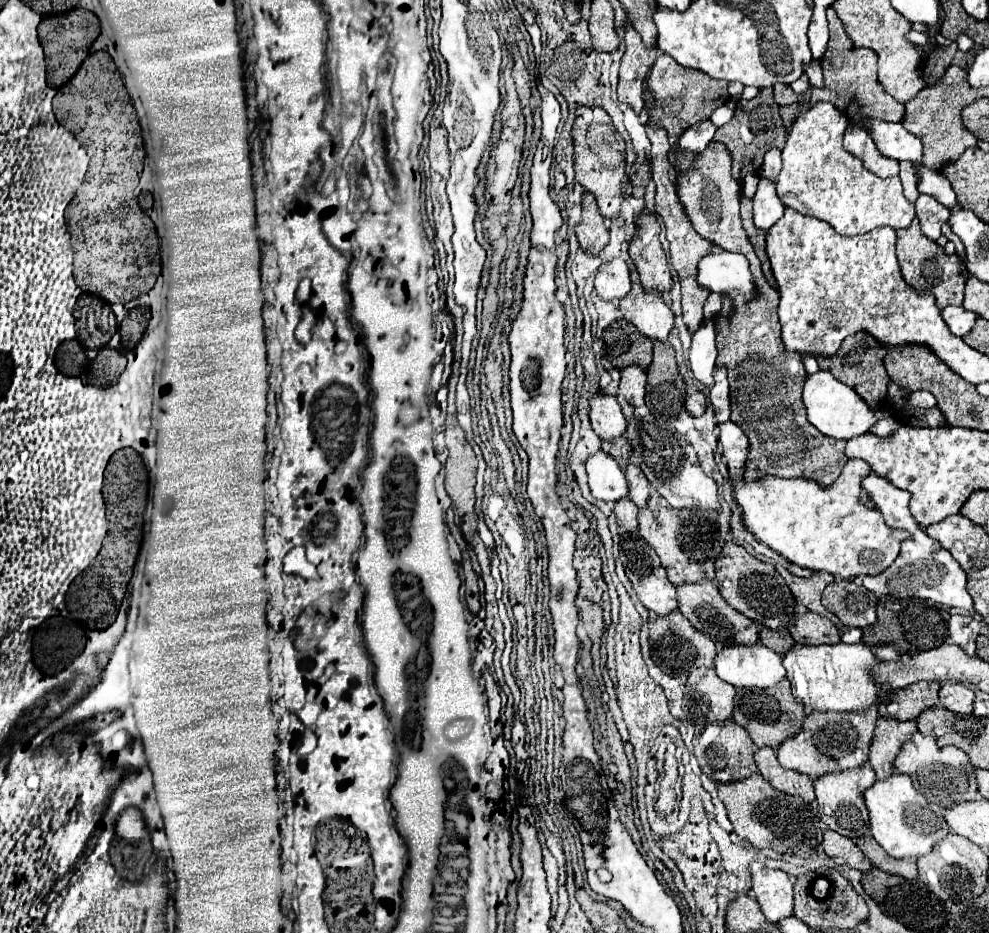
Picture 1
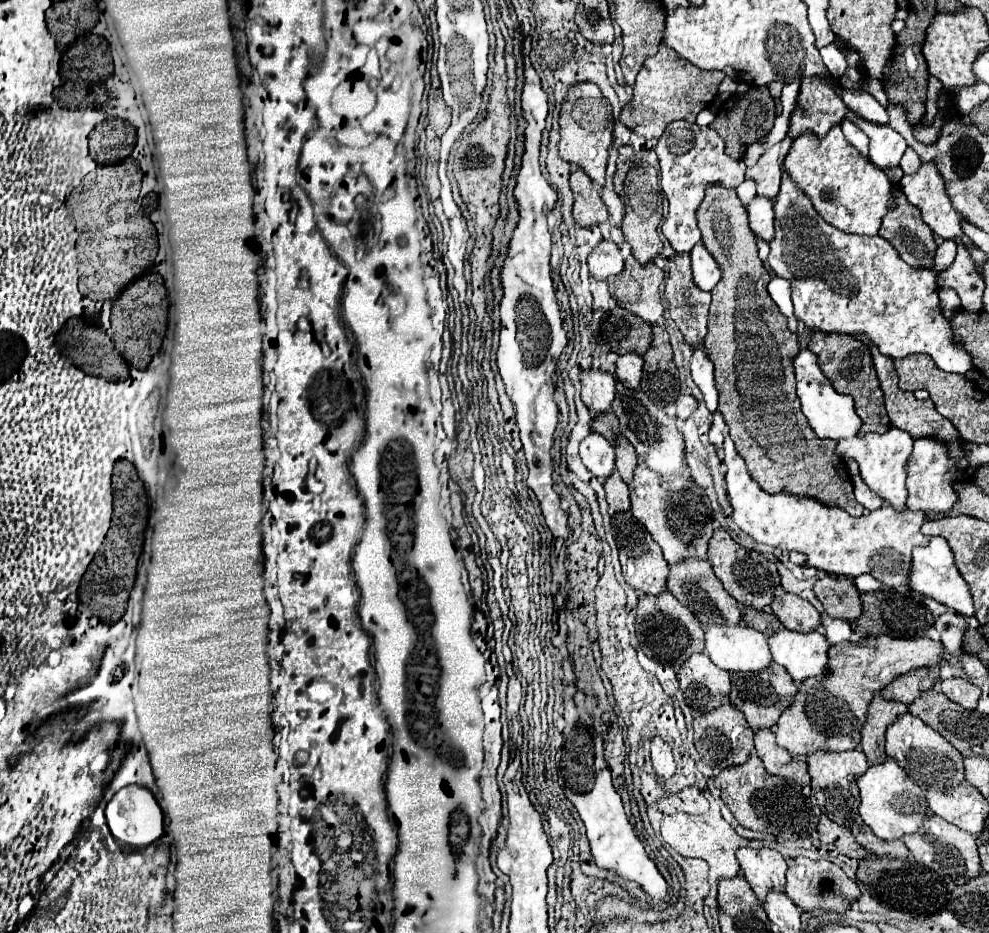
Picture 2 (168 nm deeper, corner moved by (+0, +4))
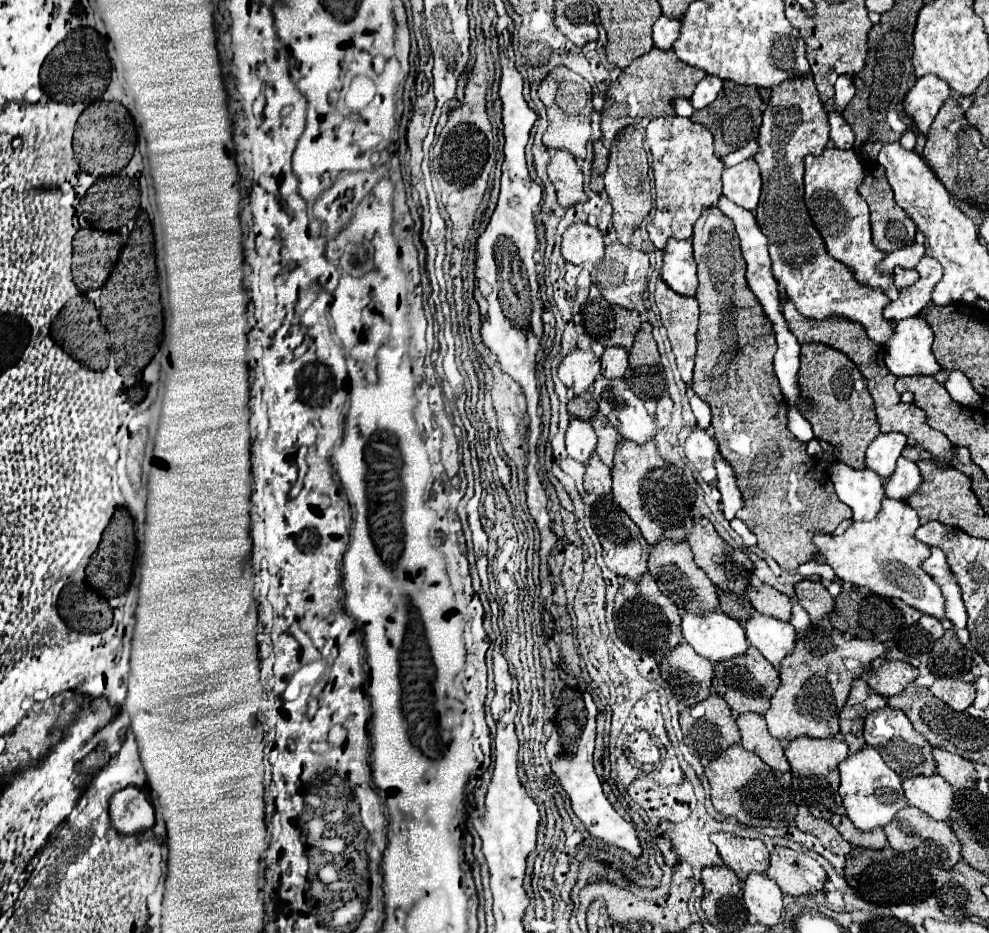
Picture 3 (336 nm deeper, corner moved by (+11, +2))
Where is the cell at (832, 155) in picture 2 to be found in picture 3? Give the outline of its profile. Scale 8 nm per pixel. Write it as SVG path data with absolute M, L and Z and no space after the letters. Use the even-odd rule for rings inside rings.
M826 148L820 156L808 154L804 158L806 172L804 172L804 200L806 208L818 226L818 232L826 240L828 252L834 254L836 260L844 262L846 266L854 268L856 280L870 284L874 288L886 290L886 294L896 300L898 290L892 284L892 274L880 274L876 272L876 262L884 258L872 246L872 236L870 236L870 210L866 200L858 194L860 184L866 178L866 168L858 160L854 152L838 150L838 148Z

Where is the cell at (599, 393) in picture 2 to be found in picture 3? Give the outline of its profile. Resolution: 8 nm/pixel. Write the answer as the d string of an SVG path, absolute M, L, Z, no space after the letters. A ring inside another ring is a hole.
M574 350L558 366L560 380L576 396L582 396L584 392L588 392L594 386L598 374L600 374L600 360L590 350L588 352Z

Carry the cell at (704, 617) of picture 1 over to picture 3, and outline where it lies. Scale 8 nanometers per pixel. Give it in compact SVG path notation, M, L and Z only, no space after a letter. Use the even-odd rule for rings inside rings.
M658 542L650 550L650 560L648 560L650 574L654 576L660 592L668 596L682 612L690 614L712 614L712 610L720 608L716 586L710 582L710 578L696 566L692 558L692 550L688 542Z

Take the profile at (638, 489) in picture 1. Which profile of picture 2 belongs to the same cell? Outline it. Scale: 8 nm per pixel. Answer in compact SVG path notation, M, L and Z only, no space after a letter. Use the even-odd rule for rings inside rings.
M621 434L615 438L615 468L619 470L621 478L629 484L633 480L633 470L639 462L635 448L631 446L631 442L627 438L623 438Z

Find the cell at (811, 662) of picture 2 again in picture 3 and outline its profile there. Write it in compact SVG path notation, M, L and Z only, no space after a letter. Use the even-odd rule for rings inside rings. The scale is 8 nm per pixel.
M754 614L750 620L746 620L744 630L748 632L750 646L758 648L762 656L776 668L780 668L780 662L796 648L796 630L788 622Z

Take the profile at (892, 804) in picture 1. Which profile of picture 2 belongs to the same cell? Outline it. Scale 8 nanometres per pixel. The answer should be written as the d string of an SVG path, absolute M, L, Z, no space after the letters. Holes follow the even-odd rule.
M883 760L879 764L871 764L863 776L857 780L861 806L859 814L863 822L883 840L903 838L905 834L913 834L919 830L925 816L929 816L927 800L923 790L909 780L905 770L895 760Z

